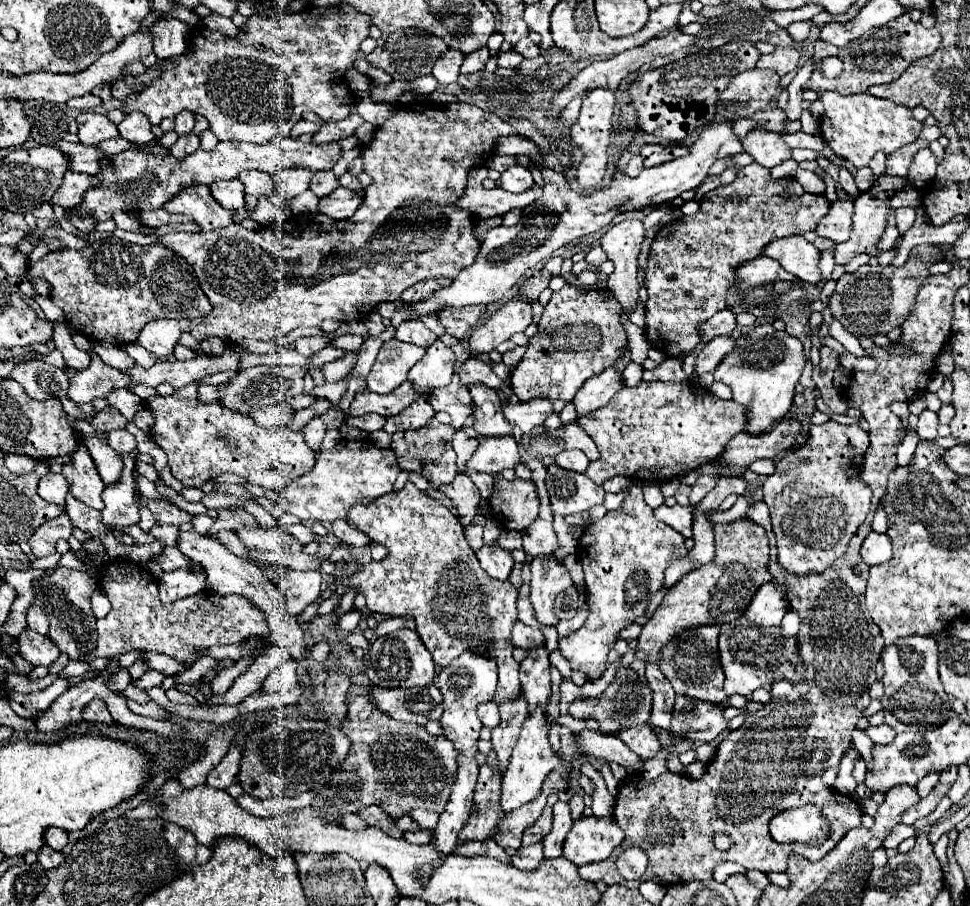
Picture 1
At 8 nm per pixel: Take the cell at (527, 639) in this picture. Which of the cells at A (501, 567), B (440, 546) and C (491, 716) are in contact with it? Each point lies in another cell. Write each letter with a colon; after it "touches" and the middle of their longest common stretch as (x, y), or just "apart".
A: apart
B: touches (510, 634)
C: apart

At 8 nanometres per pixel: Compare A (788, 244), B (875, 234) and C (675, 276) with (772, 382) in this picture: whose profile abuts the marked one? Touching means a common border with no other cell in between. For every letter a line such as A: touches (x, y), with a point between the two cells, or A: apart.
A: apart
B: apart
C: apart

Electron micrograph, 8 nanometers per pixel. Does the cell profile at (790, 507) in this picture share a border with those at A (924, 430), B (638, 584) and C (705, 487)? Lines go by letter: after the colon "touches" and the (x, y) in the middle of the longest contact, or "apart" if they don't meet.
A: apart
B: apart
C: apart

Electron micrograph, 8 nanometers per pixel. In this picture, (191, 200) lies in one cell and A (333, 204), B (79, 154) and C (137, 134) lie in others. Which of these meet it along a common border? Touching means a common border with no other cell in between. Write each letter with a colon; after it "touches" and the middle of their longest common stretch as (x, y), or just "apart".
A: apart
B: apart
C: apart

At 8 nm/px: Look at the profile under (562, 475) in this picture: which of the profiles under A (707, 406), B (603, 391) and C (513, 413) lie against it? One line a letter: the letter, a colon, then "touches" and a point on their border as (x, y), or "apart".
A: touches (592, 479)
B: apart
C: apart

